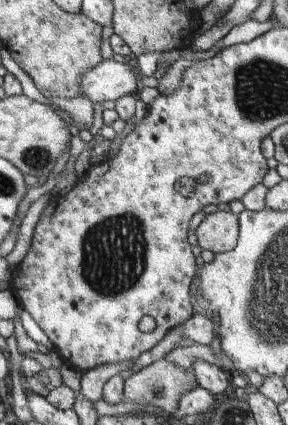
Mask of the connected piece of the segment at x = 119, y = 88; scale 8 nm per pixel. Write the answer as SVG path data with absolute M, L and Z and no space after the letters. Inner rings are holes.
M103 59L82 76L81 88L81 96L87 96L93 104L109 105L122 96L138 94L141 88L139 70L130 61L121 63Z

